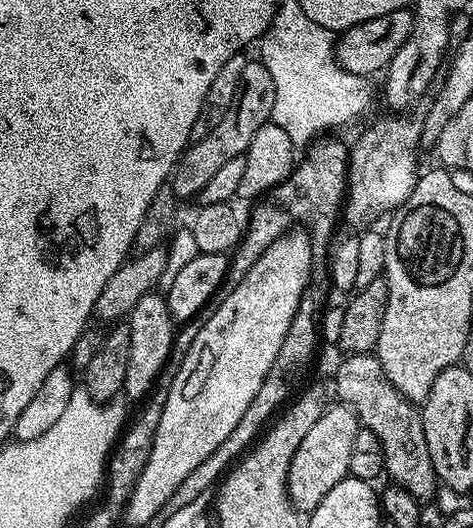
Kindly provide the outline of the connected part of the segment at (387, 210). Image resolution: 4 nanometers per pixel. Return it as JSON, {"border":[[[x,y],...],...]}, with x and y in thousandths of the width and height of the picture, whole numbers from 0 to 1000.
{"border":[[[827,220],[793,231],[759,263],[738,277],[734,301],[734,364],[723,388],[721,420],[742,439],[765,439],[795,426],[799,413],[816,415],[844,396],[886,339],[886,284],[894,265],[894,233],[884,222]]]}

